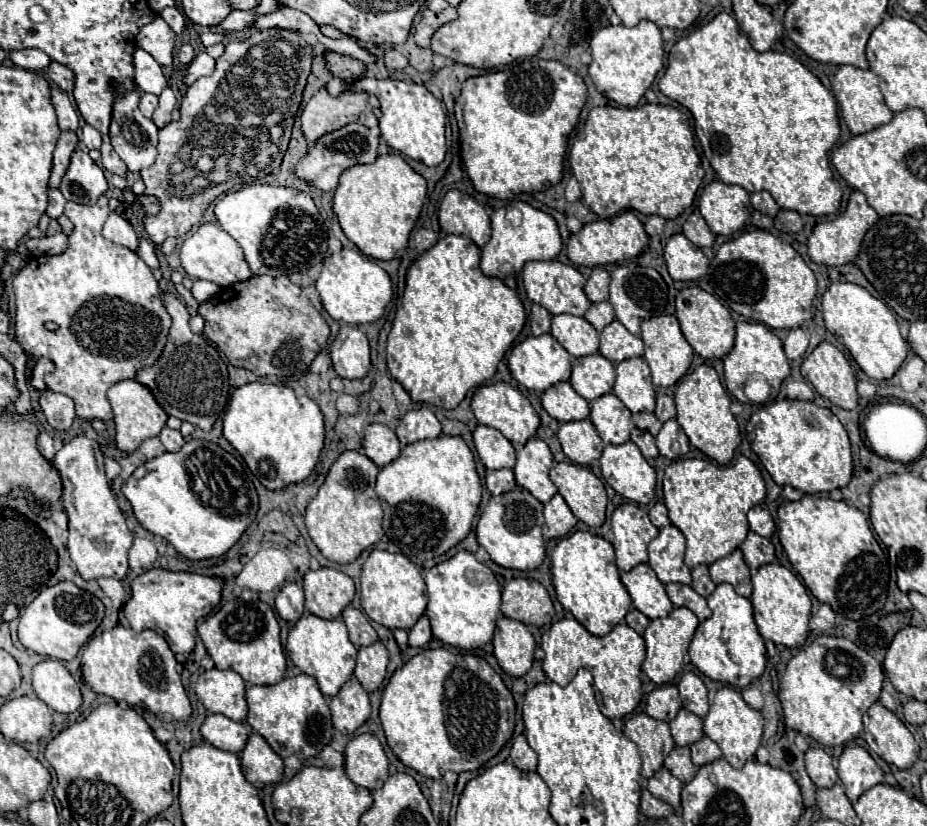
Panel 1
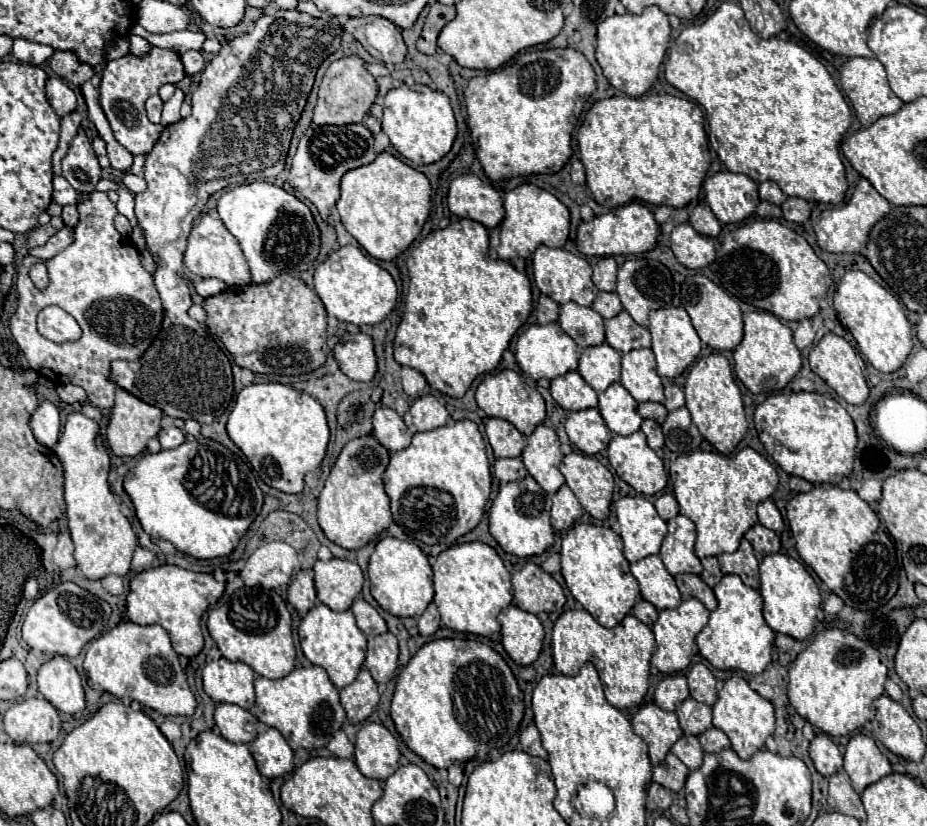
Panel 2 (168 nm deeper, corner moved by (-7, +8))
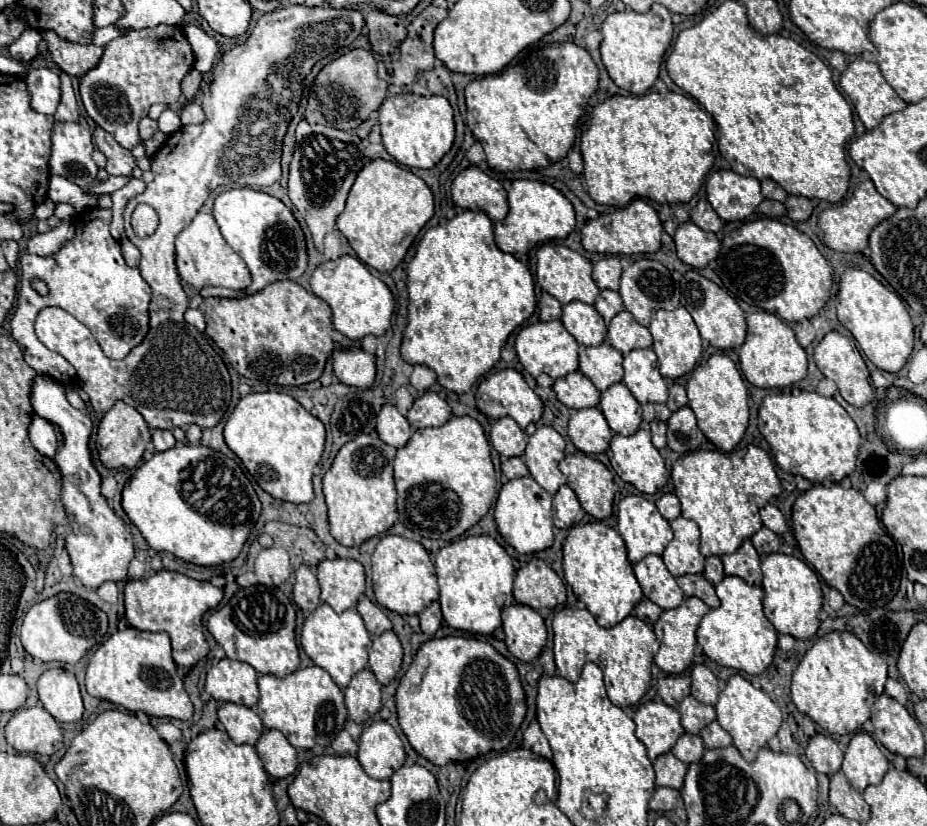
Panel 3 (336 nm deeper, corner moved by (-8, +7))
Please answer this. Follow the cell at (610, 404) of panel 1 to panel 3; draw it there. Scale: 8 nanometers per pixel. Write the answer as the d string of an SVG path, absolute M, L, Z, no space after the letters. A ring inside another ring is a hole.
M615 383L601 393L601 411L611 431L619 435L633 435L641 427L641 405L623 383Z

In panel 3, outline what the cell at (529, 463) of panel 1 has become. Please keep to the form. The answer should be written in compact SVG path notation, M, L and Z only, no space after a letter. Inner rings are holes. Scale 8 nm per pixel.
M537 427L529 437L523 461L531 477L549 493L555 495L561 485L567 483L567 477L559 471L559 461L565 457L565 439L553 427Z

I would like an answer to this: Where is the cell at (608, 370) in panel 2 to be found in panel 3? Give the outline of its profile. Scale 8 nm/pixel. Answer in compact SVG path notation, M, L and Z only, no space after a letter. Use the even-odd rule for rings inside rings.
M601 343L597 347L581 347L579 351L579 369L599 391L605 391L623 379L621 361L623 355L609 343Z

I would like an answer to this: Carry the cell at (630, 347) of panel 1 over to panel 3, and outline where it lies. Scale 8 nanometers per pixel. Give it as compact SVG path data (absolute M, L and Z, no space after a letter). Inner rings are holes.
M629 311L617 313L609 323L607 341L621 353L629 353L633 349L651 347L651 333L647 327L639 325Z

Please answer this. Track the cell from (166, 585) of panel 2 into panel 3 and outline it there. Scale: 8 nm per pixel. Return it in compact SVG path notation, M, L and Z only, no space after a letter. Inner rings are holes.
M161 569L147 579L133 579L125 585L125 617L131 627L141 631L165 631L173 641L173 659L177 665L193 667L209 651L203 634L203 615L215 609L223 599L223 589L211 581L189 579L177 571Z

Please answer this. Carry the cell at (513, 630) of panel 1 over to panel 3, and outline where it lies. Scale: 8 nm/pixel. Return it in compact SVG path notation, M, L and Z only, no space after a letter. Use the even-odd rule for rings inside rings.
M513 603L501 611L505 645L519 661L535 661L547 641L547 629L541 615L521 603Z

